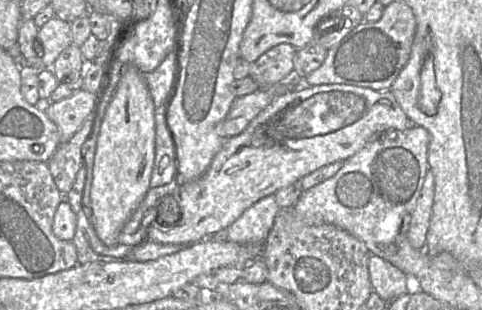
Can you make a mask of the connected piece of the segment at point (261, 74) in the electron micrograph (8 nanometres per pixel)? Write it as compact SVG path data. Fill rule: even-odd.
M288 43L272 47L252 63L249 76L260 88L279 83L293 71L295 51L296 48Z

